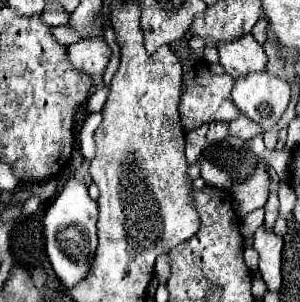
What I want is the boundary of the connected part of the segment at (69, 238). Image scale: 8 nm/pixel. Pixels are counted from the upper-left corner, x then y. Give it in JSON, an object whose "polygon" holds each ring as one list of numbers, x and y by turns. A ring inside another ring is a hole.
{"polygon":[[69,178,55,202,49,206,43,224,47,240,45,250,55,274,67,286,77,284,89,272,97,248,97,202,89,198,87,186,75,178]]}

